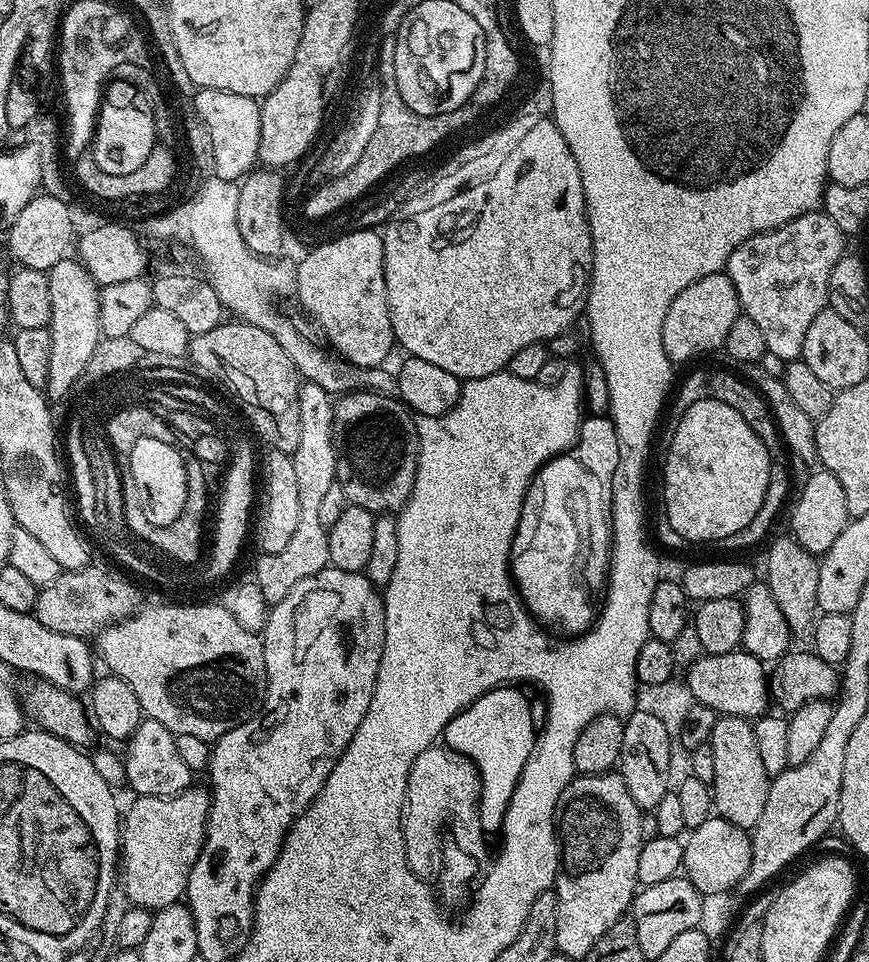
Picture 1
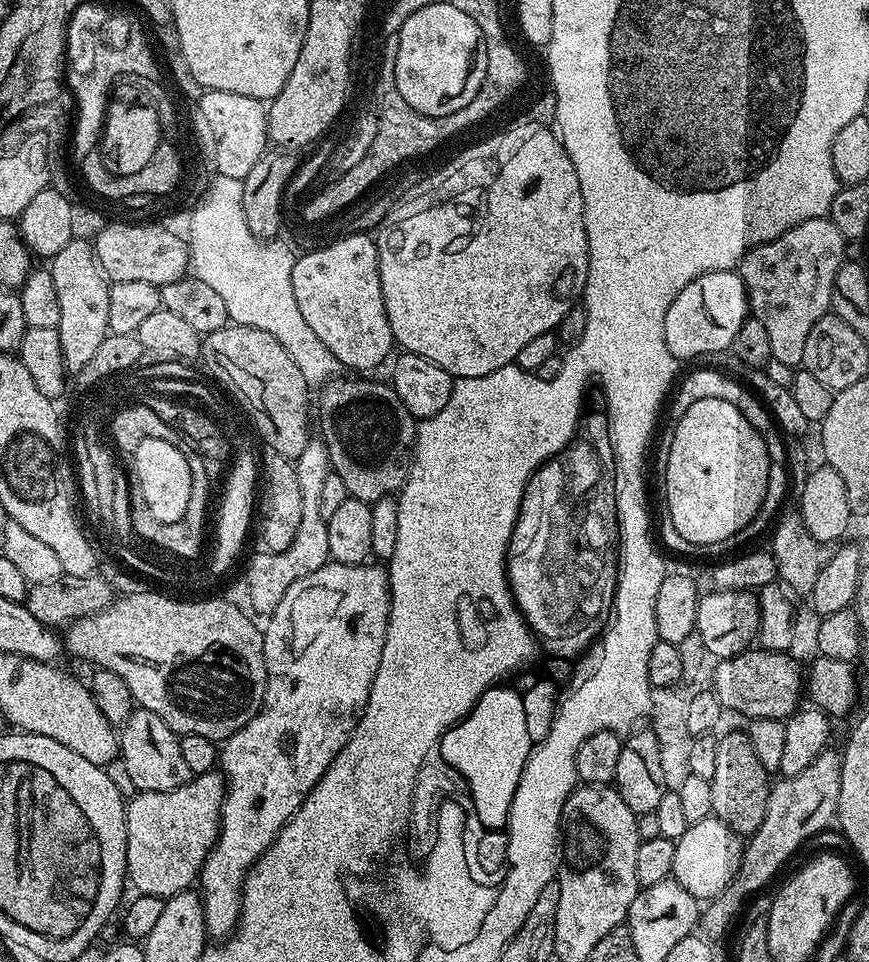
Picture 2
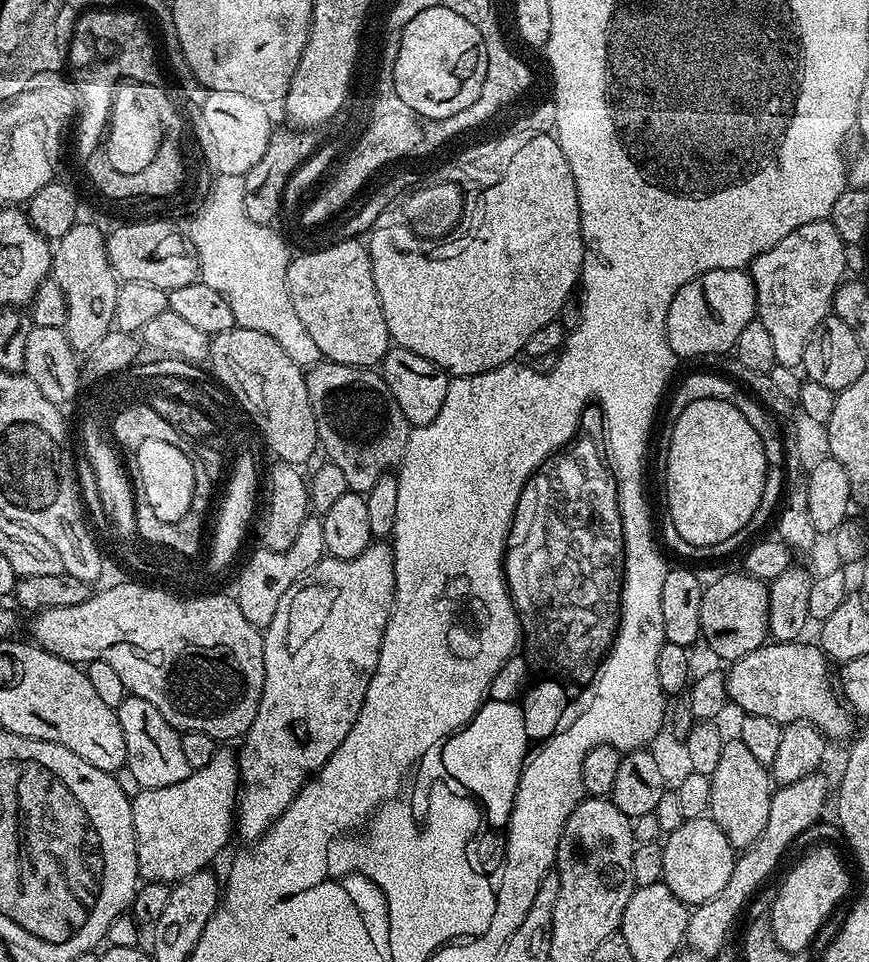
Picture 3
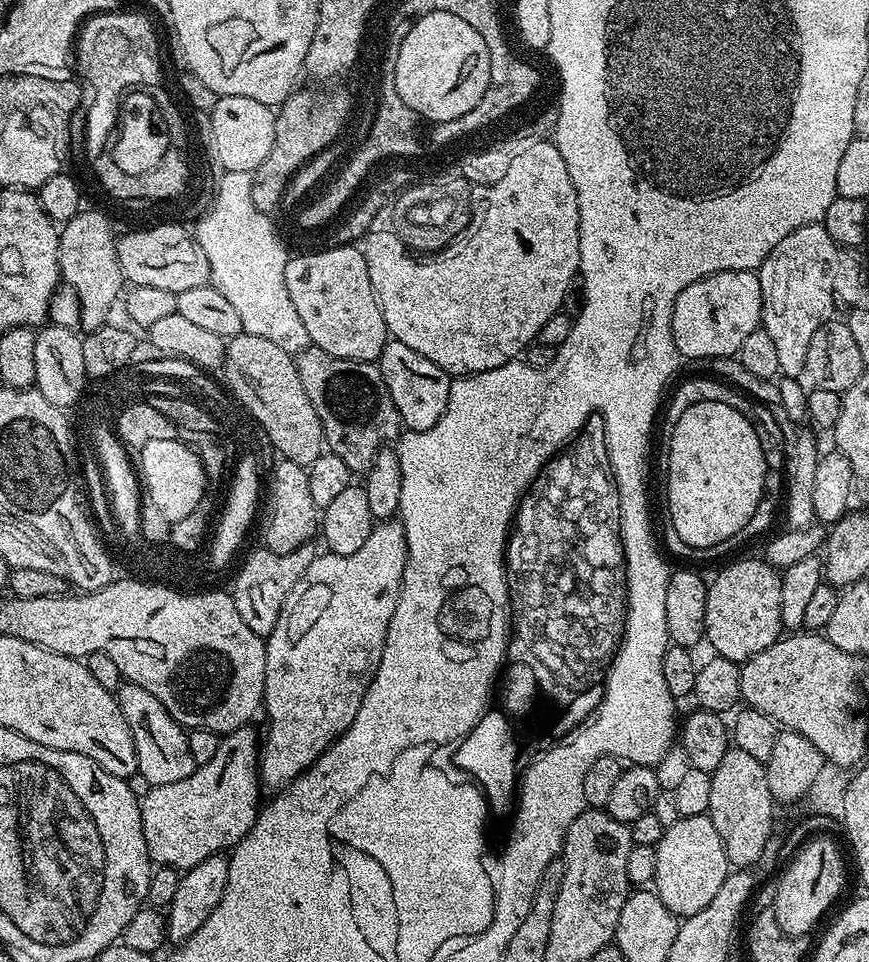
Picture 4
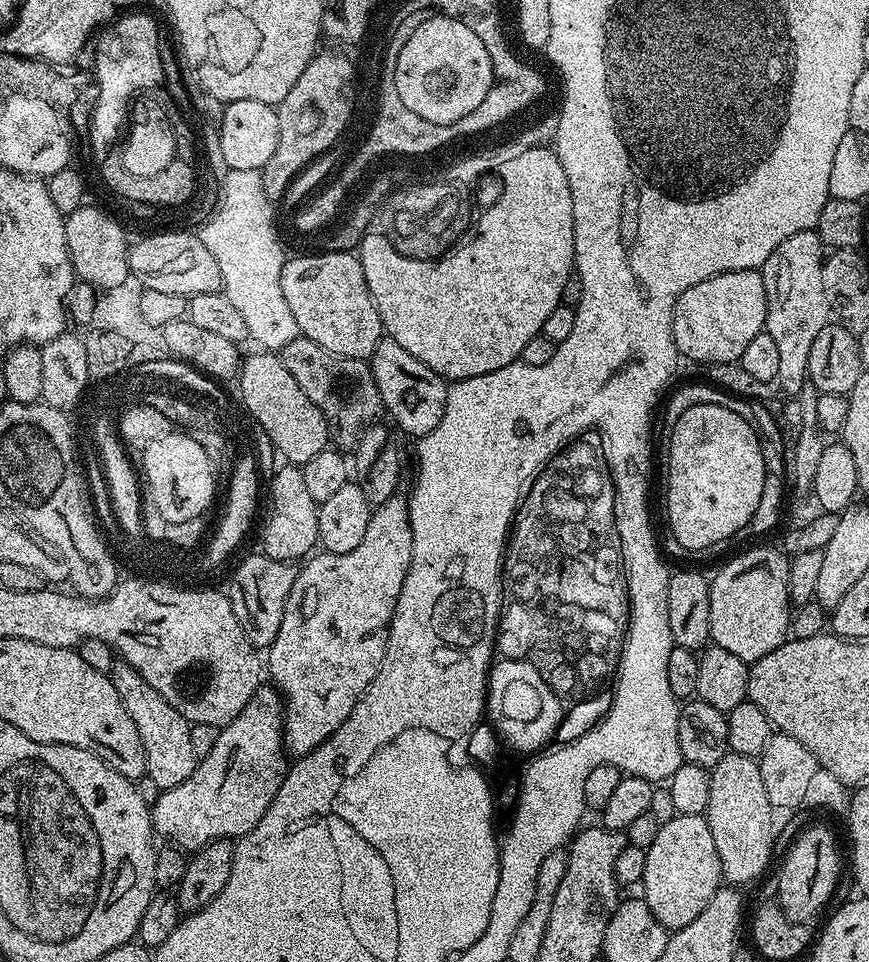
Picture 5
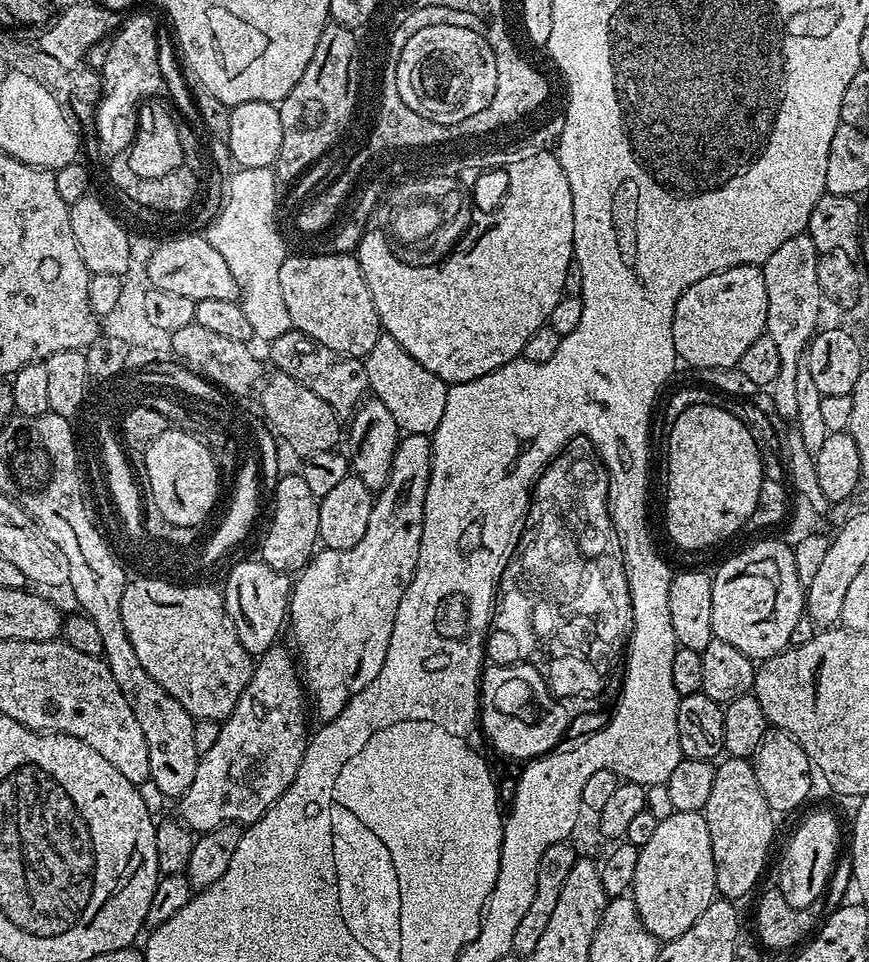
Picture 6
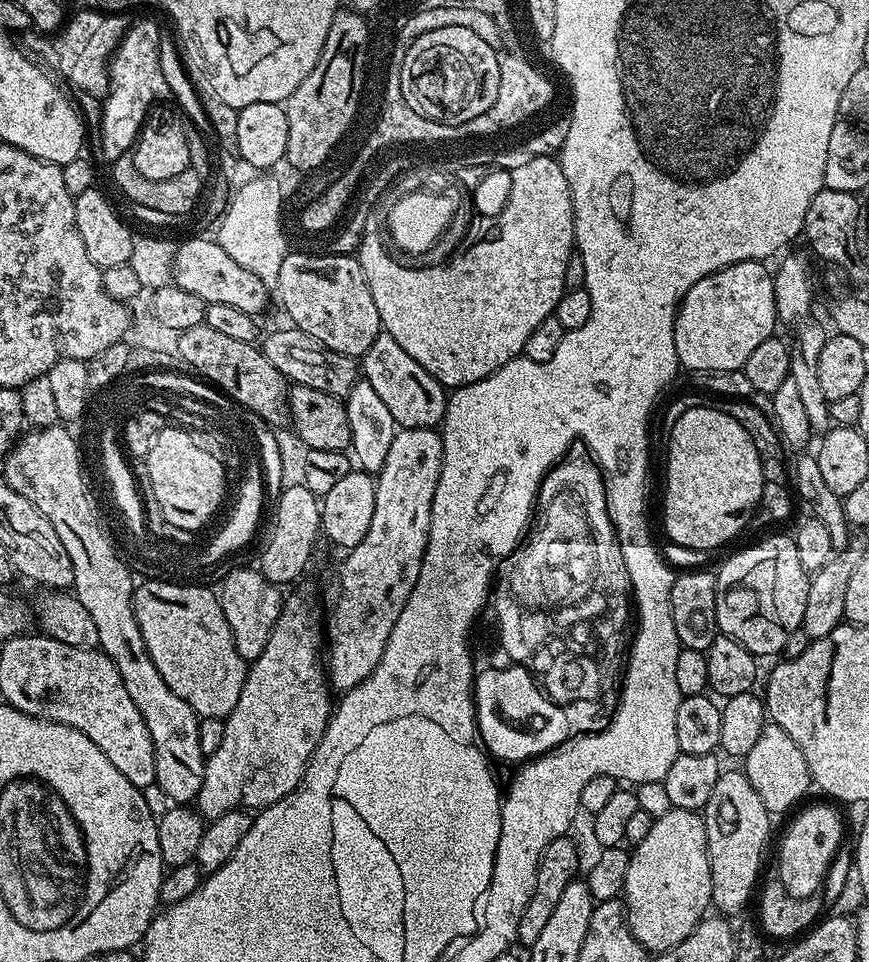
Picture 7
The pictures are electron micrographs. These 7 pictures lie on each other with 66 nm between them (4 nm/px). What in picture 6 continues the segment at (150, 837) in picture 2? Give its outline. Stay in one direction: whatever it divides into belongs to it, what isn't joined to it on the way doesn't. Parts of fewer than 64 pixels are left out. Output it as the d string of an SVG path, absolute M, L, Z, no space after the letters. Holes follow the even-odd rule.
M273 646L255 661L252 677L250 682L246 682L242 698L238 698L238 706L234 706L232 713L220 725L218 742L203 752L196 767L194 782L190 782L190 790L179 797L179 819L193 833L209 832L223 824L247 826L260 820L269 806L290 786L290 782L294 782L298 766L302 766L304 751L310 739L306 688L293 653L287 647L280 647Z

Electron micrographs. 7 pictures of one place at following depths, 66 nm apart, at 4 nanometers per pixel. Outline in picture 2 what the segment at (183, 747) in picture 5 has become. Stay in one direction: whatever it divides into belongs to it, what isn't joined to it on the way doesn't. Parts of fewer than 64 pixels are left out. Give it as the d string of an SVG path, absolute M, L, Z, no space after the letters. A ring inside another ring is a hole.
M133 707L128 721L118 732L120 738L119 759L126 762L126 771L134 781L137 792L165 792L182 786L192 779L190 766L182 758L180 736L150 710Z

